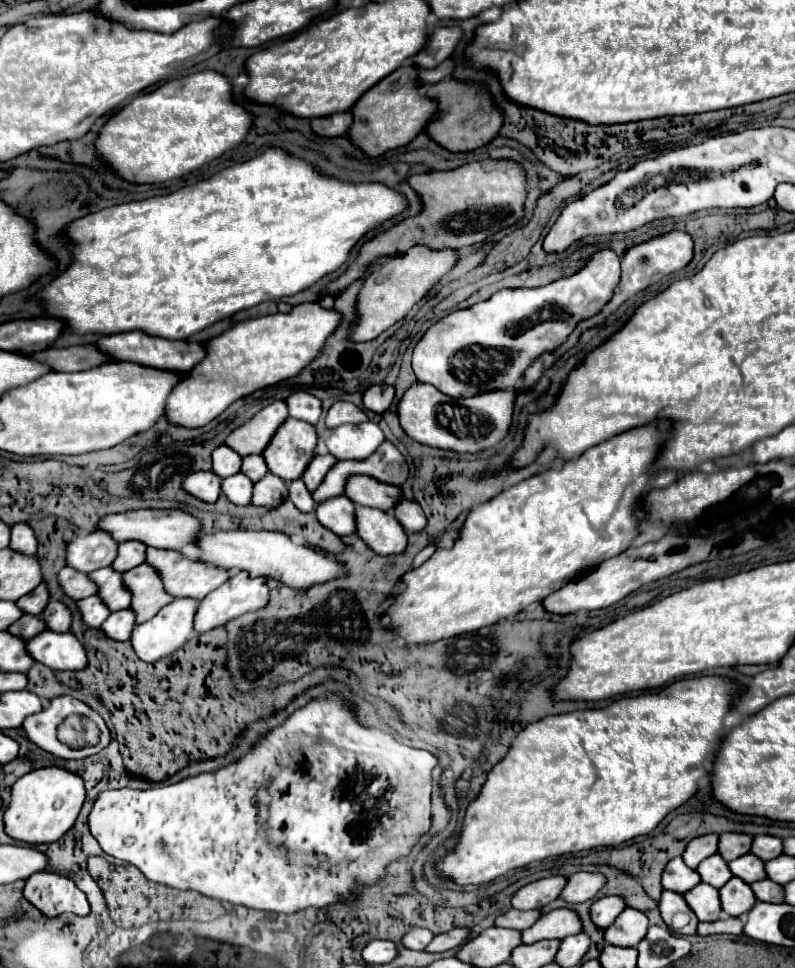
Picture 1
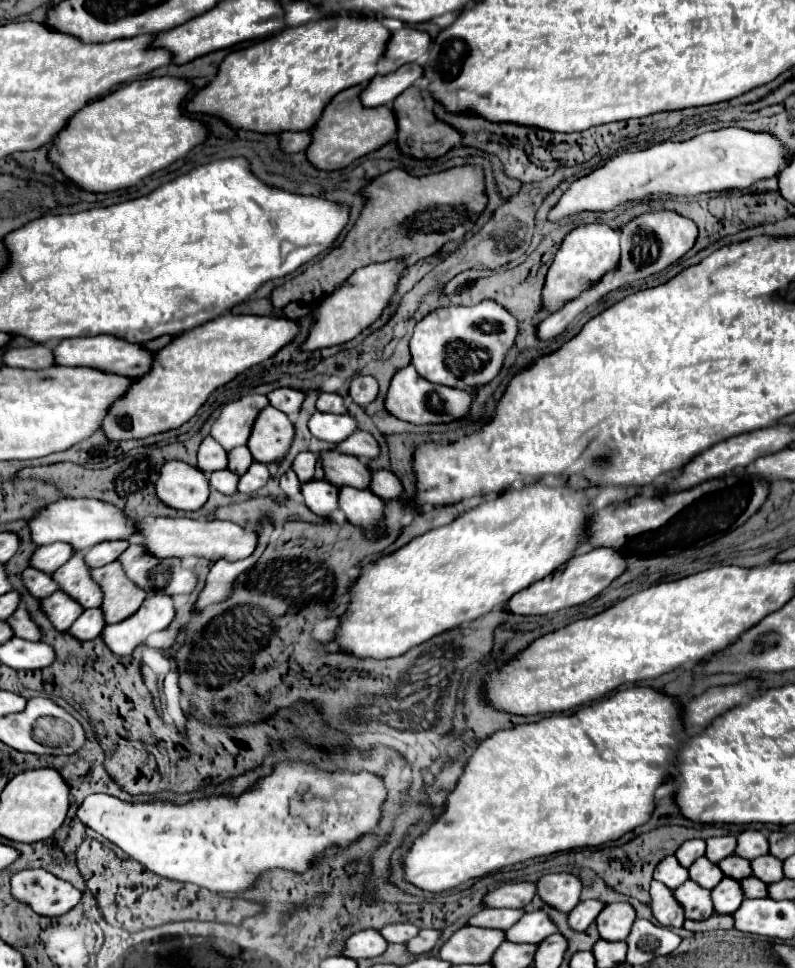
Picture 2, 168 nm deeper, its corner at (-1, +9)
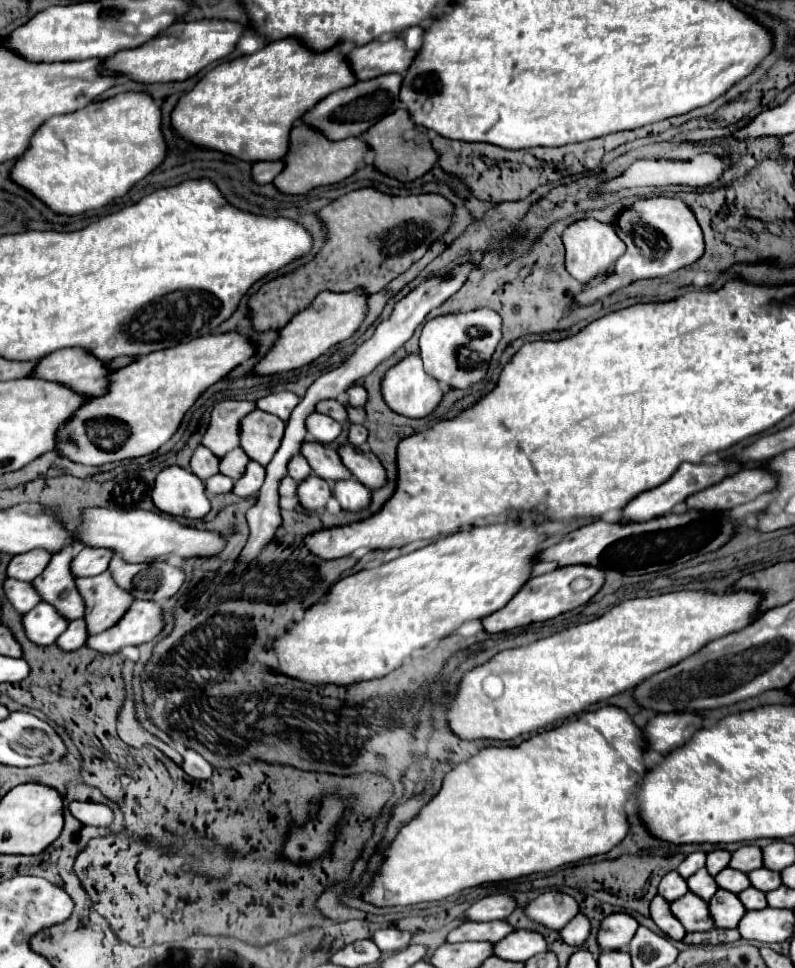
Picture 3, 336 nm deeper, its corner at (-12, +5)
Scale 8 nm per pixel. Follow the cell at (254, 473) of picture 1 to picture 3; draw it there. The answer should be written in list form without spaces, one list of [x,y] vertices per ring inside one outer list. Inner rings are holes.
[[[235,448],[231,452],[227,452],[221,460],[219,460],[219,472],[233,478],[233,480],[239,480],[243,476],[243,470],[247,466],[249,458],[247,454],[243,454],[241,448]]]

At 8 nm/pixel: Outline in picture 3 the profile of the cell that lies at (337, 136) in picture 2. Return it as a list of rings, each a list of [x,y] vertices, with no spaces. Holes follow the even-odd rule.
[[[297,122],[297,126],[293,126],[293,130],[289,134],[289,150],[283,156],[285,168],[273,180],[273,184],[283,194],[307,194],[309,190],[313,190],[317,186],[335,184],[335,182],[341,182],[343,178],[351,176],[355,172],[357,164],[363,162],[367,152],[369,152],[369,148],[365,142],[361,142],[361,138],[329,142],[325,136],[311,130],[307,124]]]

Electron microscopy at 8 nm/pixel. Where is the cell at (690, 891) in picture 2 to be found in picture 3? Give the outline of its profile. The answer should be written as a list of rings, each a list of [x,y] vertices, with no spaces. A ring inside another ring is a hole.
[[[691,892],[677,902],[671,902],[671,914],[683,924],[687,932],[707,932],[715,928],[707,910],[707,902]]]

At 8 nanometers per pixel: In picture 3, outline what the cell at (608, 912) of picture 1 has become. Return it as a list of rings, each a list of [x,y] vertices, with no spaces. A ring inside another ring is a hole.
[[[577,914],[571,922],[567,922],[567,926],[563,930],[559,930],[559,936],[565,944],[569,946],[581,946],[585,942],[585,938],[591,932],[591,922],[587,920],[585,914]]]

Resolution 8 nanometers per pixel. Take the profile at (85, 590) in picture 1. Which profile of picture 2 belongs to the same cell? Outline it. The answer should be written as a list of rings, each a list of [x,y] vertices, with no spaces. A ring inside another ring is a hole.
[[[30,568],[30,570],[24,570],[22,574],[24,582],[26,582],[26,588],[36,596],[36,598],[46,598],[48,594],[54,594],[56,590],[60,590],[60,584],[52,578],[52,574],[46,574],[38,568]]]

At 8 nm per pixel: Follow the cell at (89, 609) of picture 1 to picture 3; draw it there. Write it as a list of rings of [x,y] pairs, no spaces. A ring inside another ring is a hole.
[[[45,602],[37,604],[33,610],[23,614],[23,630],[25,636],[37,646],[49,646],[55,638],[67,628],[67,620],[55,614],[53,606],[45,606]]]

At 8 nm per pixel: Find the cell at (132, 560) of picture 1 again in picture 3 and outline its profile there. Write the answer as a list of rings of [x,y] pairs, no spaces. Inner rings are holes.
[[[83,548],[71,560],[71,574],[75,578],[101,574],[101,572],[107,570],[107,562],[111,558],[113,558],[111,550],[91,550],[91,548]]]

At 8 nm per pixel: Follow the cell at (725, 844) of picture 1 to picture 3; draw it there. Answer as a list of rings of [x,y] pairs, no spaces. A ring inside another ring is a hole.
[[[713,850],[713,852],[709,852],[709,854],[707,854],[707,864],[705,864],[707,872],[709,872],[711,876],[719,874],[723,868],[727,868],[729,858],[731,858],[731,854],[729,854],[727,850]]]

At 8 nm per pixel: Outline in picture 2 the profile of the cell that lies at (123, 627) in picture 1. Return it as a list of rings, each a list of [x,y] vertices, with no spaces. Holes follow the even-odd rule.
[[[88,608],[88,610],[84,610],[84,614],[78,618],[78,622],[72,624],[72,628],[70,628],[68,632],[70,632],[74,638],[80,638],[80,640],[92,640],[92,638],[98,638],[104,628],[106,628],[104,612],[98,610],[98,608]]]

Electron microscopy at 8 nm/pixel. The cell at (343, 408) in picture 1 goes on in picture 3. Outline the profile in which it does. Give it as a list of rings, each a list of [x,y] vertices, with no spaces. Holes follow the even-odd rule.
[[[321,400],[321,402],[315,406],[315,410],[321,412],[321,414],[331,416],[333,420],[337,420],[337,422],[341,422],[341,424],[347,420],[345,406],[343,406],[341,402],[337,402],[337,400]]]

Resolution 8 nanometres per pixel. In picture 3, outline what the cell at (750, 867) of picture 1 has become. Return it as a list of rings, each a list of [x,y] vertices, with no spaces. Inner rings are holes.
[[[731,868],[721,870],[721,872],[715,876],[715,882],[717,882],[719,888],[729,890],[729,892],[733,892],[733,894],[739,894],[739,892],[745,890],[747,886],[751,886],[747,874],[739,872],[739,870],[731,870]]]

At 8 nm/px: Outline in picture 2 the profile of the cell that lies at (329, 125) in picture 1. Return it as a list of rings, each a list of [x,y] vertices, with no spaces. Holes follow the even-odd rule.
[[[312,128],[304,130],[304,132],[284,132],[284,136],[282,136],[282,148],[286,152],[304,150],[312,142],[310,138],[312,138]]]

